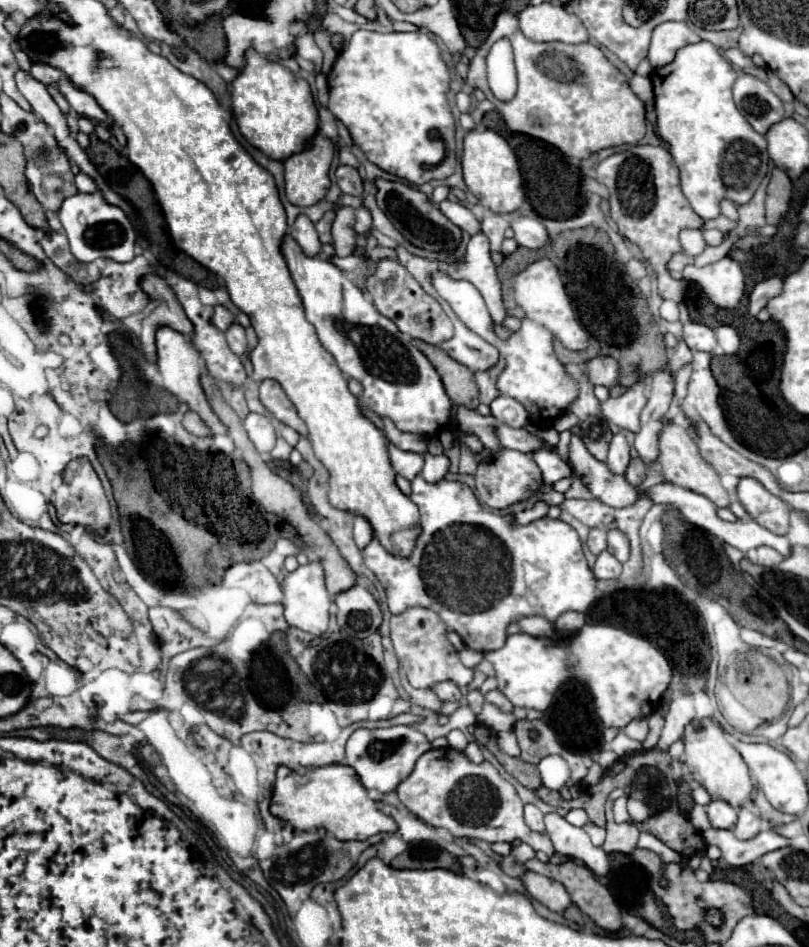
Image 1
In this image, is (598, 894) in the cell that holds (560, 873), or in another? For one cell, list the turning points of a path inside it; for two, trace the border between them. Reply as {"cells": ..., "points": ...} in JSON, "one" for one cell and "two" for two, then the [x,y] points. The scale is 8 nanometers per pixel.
{"cells":"one","points":[[578,885]]}

